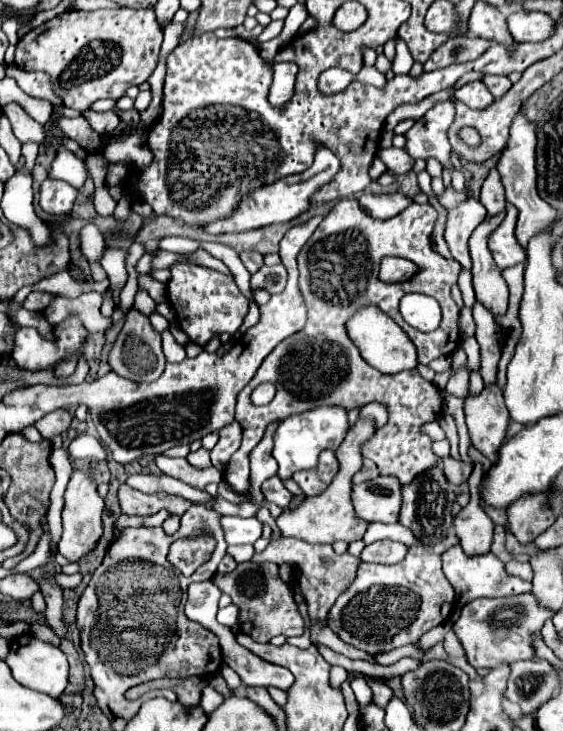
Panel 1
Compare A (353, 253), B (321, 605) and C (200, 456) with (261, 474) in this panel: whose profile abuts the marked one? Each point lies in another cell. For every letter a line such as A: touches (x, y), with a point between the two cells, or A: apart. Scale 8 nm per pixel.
A: touches (251, 452)
B: apart
C: apart

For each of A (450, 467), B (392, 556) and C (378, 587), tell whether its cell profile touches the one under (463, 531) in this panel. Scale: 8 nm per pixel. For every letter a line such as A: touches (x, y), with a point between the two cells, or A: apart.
A: touches (471, 473)
B: apart
C: touches (454, 535)

